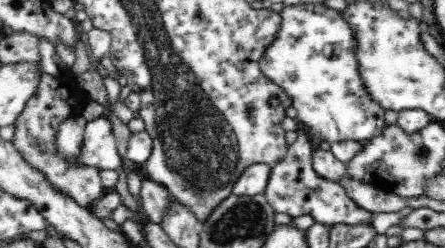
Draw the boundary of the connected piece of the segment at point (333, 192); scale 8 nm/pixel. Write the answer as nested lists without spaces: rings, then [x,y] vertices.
[[[298,126],[296,129],[296,142],[287,149],[287,155],[276,164],[271,164],[268,182],[264,188],[264,197],[274,212],[288,214],[292,218],[297,216],[310,216],[314,222],[323,225],[330,224],[371,224],[373,214],[356,205],[346,194],[344,187],[336,181],[320,176],[313,167],[313,150],[317,147],[307,128]]]

